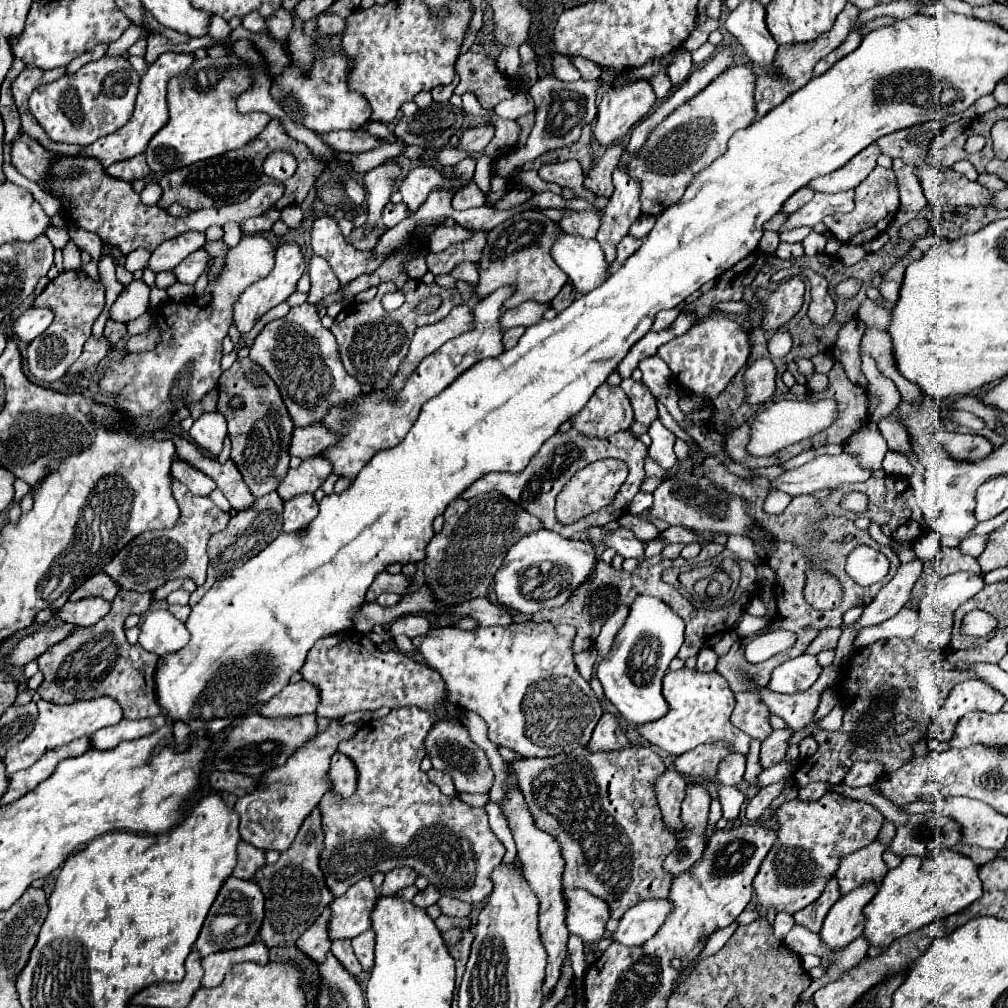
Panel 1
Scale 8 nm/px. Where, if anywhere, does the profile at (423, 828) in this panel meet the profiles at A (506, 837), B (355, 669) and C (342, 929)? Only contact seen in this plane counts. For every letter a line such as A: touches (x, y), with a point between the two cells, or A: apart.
A: touches (495, 834)
B: touches (418, 708)
C: touches (353, 884)

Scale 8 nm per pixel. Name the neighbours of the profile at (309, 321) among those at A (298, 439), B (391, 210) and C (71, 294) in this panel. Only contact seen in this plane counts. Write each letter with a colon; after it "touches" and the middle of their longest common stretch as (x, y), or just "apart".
A: touches (308, 425)
B: apart
C: apart

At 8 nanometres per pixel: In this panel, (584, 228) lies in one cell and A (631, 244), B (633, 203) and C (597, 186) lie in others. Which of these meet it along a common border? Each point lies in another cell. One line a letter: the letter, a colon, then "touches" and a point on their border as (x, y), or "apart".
A: apart
B: touches (598, 228)
C: apart

